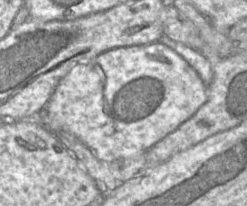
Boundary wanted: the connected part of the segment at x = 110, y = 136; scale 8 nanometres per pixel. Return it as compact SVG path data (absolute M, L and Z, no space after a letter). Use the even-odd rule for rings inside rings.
M161 42L152 44L118 47L107 50L91 59L75 65L59 82L48 103L41 112L41 123L53 133L68 133L75 136L91 149L97 159L112 163L120 159L128 159L146 153L159 140L177 129L188 120L207 100L207 85L197 71L178 53Z

